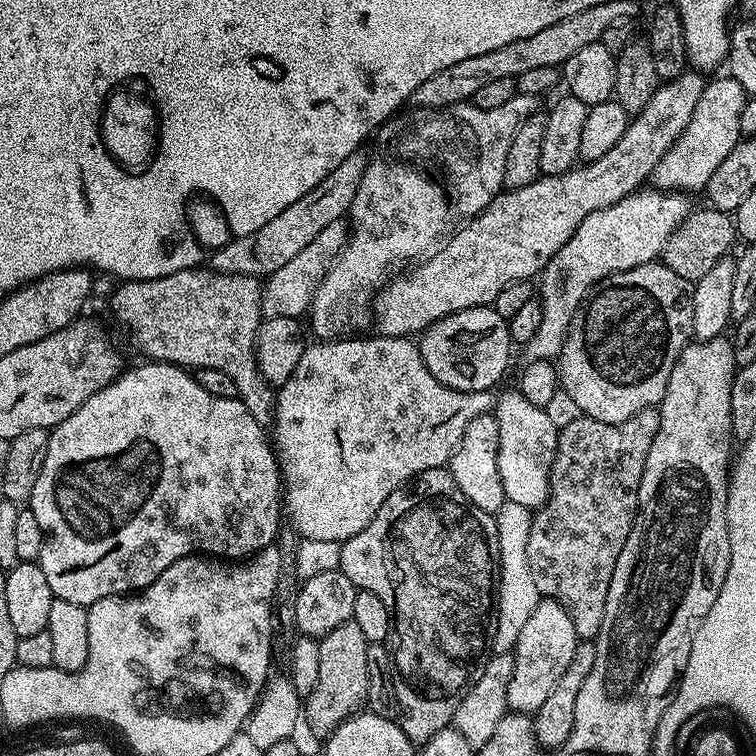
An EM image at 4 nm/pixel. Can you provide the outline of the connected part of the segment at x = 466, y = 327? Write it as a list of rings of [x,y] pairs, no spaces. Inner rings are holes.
[[[492,306],[451,312],[424,329],[418,343],[426,370],[430,370],[438,382],[459,392],[487,392],[495,389],[495,384],[508,372],[514,349],[508,321]]]

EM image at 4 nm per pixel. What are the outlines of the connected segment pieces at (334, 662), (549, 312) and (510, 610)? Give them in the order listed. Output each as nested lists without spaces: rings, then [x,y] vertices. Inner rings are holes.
[[[352,619],[330,630],[330,634],[319,637],[319,642],[318,682],[303,701],[302,720],[314,735],[327,738],[335,728],[342,726],[342,722],[355,716],[367,705],[366,650],[369,643],[366,634],[362,634],[362,629],[358,627],[358,622]]]
[[[644,186],[639,192],[631,192],[626,198],[622,198],[622,202],[606,206],[602,210],[594,210],[590,218],[582,218],[570,242],[566,242],[566,246],[562,246],[562,250],[558,250],[554,258],[550,258],[550,262],[538,277],[538,299],[542,320],[552,320],[552,316],[560,316],[560,320],[564,320],[564,324],[556,328],[556,336],[552,336],[556,344],[548,344],[548,348],[544,348],[545,362],[555,361],[559,357],[560,351],[564,349],[564,341],[568,339],[568,332],[572,329],[572,321],[576,319],[582,305],[589,299],[590,293],[597,285],[607,280],[609,276],[625,272],[634,266],[651,264],[663,253],[666,242],[674,234],[674,230],[682,226],[682,222],[690,213],[688,200],[689,197],[683,192],[662,192],[655,186]]]
[[[505,502],[495,513],[498,526],[498,550],[500,551],[500,575],[496,589],[496,611],[494,613],[494,631],[490,636],[490,648],[493,653],[512,652],[518,642],[518,634],[522,634],[522,626],[530,618],[534,606],[542,599],[538,586],[534,586],[534,574],[530,570],[530,558],[526,558],[526,546],[530,543],[530,526],[532,525],[533,509],[518,506],[518,502]]]

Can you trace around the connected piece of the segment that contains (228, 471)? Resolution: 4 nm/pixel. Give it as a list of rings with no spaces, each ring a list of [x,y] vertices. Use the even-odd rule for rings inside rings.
[[[140,362],[137,368],[121,371],[116,381],[94,394],[70,418],[51,429],[46,450],[46,462],[42,462],[42,474],[34,482],[34,494],[30,507],[38,526],[44,531],[44,545],[38,561],[46,582],[50,582],[53,597],[66,602],[90,605],[107,596],[135,594],[151,586],[162,570],[174,566],[182,558],[193,554],[207,554],[212,558],[251,558],[264,548],[273,547],[282,531],[282,477],[278,457],[270,443],[265,425],[259,424],[239,398],[214,398],[197,382],[187,368],[163,362]]]

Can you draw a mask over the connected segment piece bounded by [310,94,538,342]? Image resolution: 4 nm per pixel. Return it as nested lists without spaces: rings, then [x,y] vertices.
[[[518,94],[495,110],[482,110],[470,102],[445,108],[413,107],[412,112],[401,111],[379,128],[378,137],[384,143],[384,152],[388,157],[384,164],[380,164],[374,154],[368,156],[358,194],[354,194],[348,243],[312,296],[310,332],[316,335],[313,337],[317,341],[355,337],[359,328],[370,324],[370,305],[376,293],[394,274],[399,273],[409,262],[419,261],[453,229],[490,206],[492,199],[499,196],[504,188],[506,154],[510,154],[510,142],[518,126],[522,126],[526,118],[537,115],[536,104],[537,97]]]

